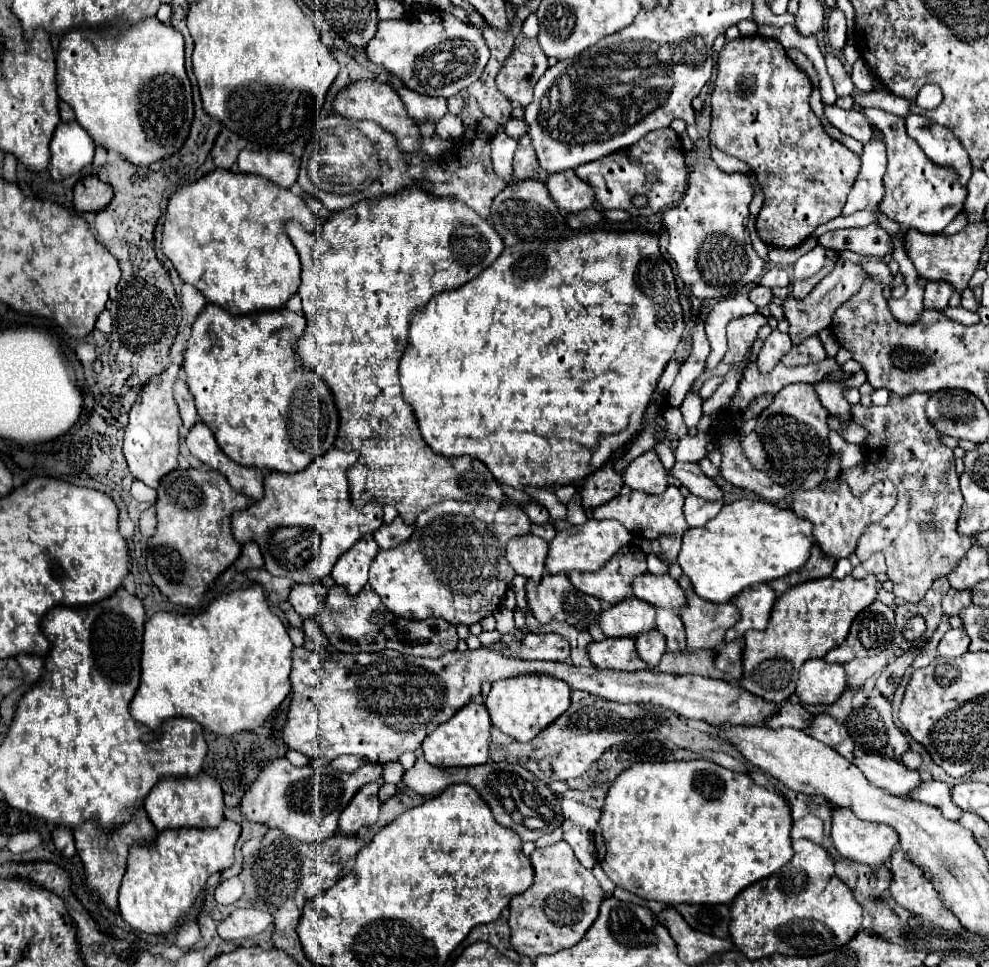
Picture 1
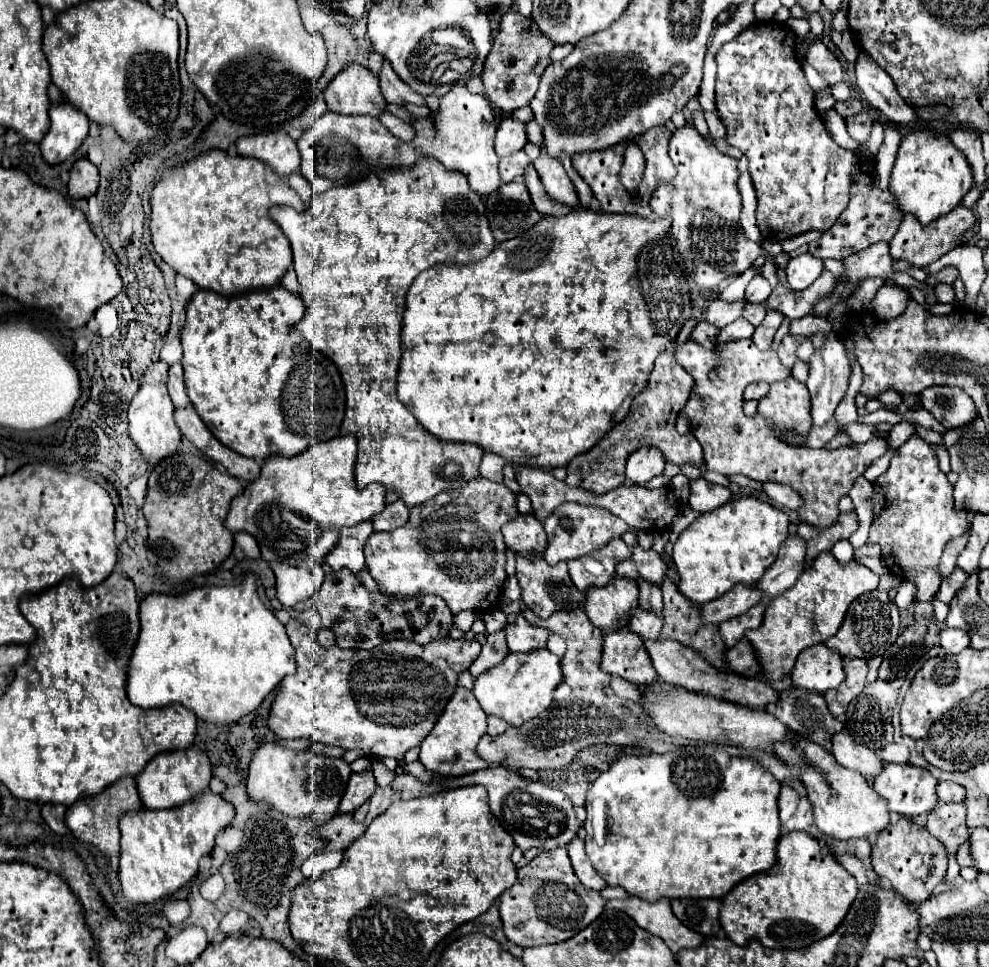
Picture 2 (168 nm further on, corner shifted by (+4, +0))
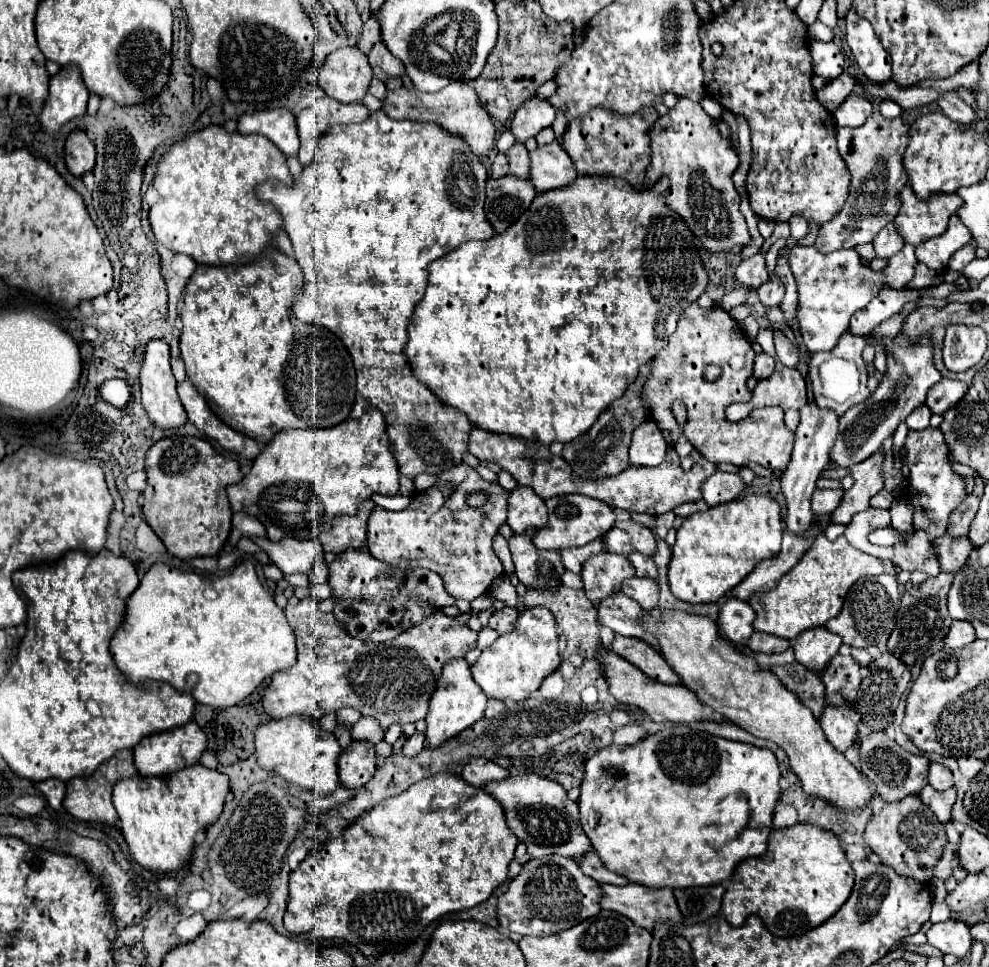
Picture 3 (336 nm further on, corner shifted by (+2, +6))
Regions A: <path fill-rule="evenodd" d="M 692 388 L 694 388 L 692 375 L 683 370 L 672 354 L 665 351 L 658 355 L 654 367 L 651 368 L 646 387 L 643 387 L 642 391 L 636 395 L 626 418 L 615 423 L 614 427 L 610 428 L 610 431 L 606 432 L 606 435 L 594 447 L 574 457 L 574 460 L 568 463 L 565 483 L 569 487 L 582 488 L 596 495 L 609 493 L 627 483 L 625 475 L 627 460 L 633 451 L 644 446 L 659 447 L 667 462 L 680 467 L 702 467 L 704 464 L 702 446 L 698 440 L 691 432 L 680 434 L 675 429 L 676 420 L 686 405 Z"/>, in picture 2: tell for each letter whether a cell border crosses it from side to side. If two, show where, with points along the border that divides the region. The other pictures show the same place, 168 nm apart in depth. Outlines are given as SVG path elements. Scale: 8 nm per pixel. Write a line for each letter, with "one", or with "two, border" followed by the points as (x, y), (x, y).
A: one

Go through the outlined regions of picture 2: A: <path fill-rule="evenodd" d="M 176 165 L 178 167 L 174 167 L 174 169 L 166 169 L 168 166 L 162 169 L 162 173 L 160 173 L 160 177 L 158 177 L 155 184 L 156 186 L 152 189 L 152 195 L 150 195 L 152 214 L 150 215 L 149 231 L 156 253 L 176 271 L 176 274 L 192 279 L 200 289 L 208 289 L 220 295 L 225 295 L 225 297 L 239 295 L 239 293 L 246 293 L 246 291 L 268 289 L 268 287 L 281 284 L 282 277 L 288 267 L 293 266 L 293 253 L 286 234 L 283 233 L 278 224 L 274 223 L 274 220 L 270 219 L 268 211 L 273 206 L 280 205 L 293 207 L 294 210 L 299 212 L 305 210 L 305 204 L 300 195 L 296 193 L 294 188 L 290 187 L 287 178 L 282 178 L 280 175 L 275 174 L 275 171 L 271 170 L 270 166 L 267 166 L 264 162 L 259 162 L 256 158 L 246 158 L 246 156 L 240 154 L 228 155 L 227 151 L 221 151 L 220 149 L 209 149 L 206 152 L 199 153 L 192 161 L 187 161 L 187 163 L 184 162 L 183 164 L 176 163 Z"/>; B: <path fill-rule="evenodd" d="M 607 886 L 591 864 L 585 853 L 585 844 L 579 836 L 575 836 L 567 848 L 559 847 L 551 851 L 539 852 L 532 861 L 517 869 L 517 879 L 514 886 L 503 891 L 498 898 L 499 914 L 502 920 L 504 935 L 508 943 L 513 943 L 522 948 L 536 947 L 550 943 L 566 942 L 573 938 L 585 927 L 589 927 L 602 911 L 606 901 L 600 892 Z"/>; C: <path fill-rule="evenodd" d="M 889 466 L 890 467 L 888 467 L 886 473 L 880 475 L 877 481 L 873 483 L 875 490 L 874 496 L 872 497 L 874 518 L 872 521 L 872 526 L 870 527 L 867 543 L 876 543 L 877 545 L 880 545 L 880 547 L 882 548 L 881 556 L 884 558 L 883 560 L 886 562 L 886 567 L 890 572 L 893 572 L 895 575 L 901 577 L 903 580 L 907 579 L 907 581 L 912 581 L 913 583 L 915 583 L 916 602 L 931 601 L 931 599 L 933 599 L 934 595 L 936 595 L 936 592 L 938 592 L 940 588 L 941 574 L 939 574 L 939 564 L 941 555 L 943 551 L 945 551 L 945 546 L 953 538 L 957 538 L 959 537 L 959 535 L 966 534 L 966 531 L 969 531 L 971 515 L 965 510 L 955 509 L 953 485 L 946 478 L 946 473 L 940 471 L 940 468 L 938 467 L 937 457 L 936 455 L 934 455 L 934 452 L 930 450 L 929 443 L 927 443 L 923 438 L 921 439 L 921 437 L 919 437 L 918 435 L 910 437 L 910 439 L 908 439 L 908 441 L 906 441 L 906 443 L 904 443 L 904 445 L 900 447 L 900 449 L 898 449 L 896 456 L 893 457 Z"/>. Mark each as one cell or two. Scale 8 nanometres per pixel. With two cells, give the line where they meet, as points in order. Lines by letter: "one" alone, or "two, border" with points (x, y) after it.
A: one
B: two, border (567, 848), (568, 858), (577, 878), (585, 886), (598, 892)
C: one

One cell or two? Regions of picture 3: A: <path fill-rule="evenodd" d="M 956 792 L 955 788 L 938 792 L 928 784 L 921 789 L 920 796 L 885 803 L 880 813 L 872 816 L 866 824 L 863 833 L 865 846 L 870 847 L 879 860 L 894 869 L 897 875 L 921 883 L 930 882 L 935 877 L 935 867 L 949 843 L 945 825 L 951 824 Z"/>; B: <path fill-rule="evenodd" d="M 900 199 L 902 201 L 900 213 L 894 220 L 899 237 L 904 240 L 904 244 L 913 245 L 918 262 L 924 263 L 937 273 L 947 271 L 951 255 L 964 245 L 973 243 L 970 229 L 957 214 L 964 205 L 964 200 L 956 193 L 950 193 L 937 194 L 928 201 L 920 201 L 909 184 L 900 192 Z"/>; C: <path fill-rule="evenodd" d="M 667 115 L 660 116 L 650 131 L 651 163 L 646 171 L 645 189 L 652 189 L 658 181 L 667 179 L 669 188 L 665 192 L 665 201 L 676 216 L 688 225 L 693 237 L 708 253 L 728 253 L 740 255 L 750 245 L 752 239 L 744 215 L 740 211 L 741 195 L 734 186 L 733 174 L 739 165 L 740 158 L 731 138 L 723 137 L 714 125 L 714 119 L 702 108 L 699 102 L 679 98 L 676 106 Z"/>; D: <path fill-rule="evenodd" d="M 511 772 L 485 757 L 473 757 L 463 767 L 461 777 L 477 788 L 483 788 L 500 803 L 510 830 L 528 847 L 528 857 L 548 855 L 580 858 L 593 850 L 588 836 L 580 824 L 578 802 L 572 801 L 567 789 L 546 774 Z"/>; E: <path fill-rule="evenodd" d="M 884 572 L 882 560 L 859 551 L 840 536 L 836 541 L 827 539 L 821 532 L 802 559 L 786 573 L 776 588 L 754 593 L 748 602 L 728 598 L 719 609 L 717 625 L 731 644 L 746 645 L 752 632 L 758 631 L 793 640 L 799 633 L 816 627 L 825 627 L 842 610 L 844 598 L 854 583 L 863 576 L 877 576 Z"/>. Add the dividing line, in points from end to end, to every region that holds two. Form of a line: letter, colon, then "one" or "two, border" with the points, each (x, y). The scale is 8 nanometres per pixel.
A: two, border (919, 796), (935, 817), (944, 825)
B: two, border (956, 214), (950, 218), (943, 233), (925, 240), (914, 247)
C: one
D: two, border (511, 772), (501, 779), (489, 780), (483, 787)
E: two, border (746, 602), (755, 613), (752, 621), (755, 630)

